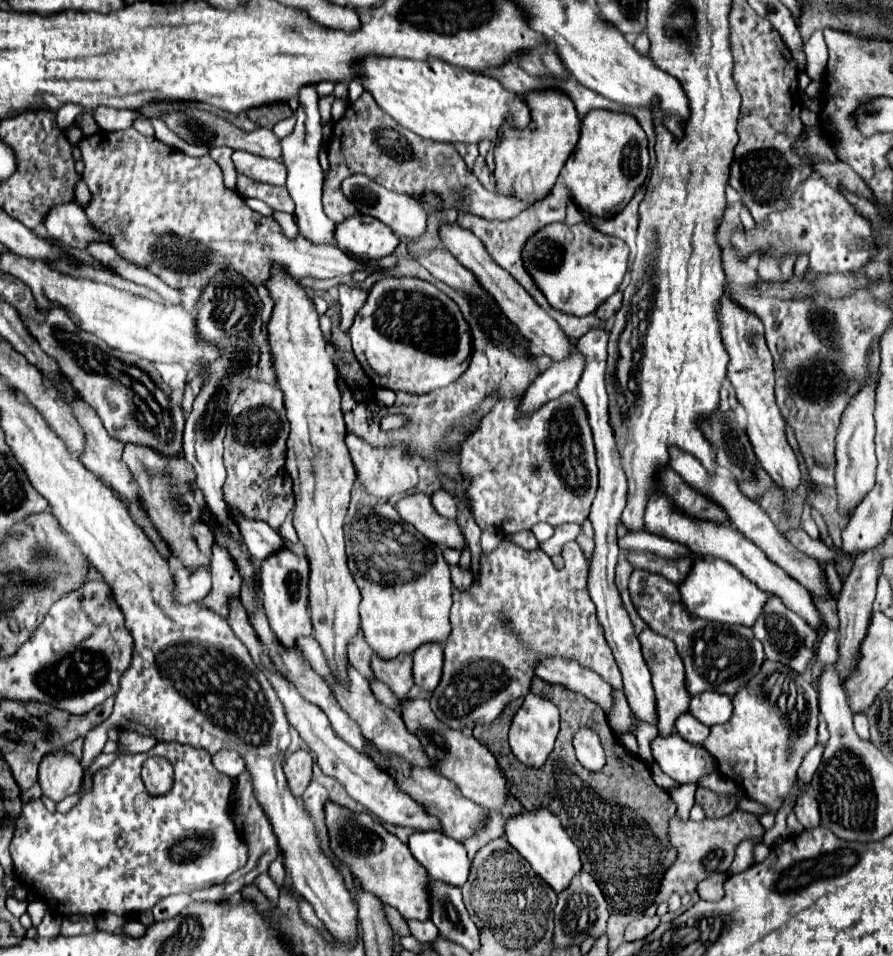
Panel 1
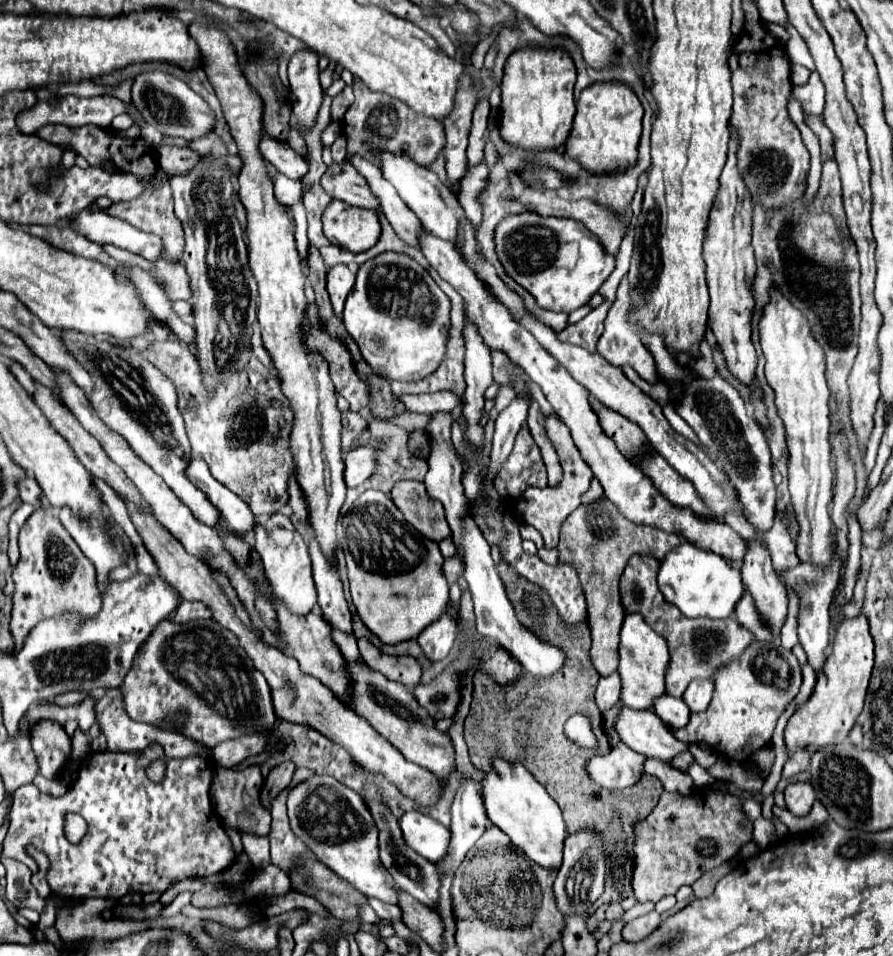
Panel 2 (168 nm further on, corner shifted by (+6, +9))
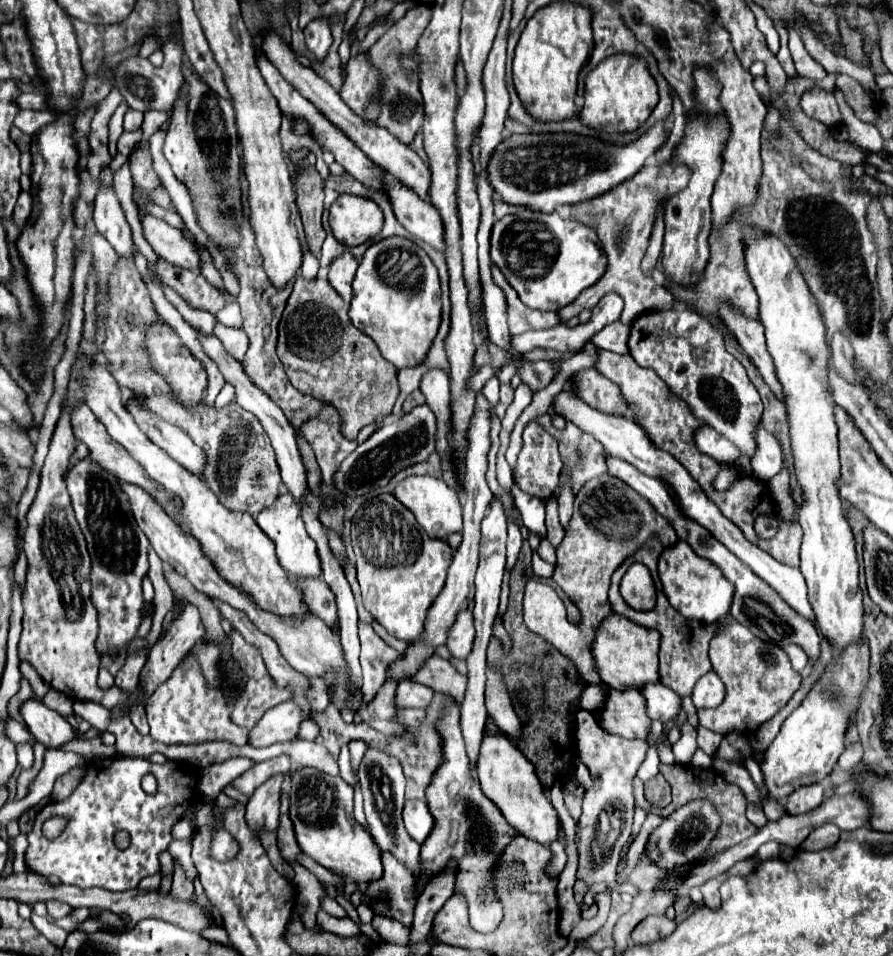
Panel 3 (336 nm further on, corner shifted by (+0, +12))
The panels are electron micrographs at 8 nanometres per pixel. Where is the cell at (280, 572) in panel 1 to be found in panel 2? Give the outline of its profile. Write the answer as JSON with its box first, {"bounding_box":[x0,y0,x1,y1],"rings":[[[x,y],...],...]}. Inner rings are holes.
{"bounding_box":[254,513,316,615],"rings":[[[276,513],[268,517],[262,523],[256,523],[254,527],[254,551],[260,559],[260,565],[264,569],[264,577],[268,579],[272,587],[272,595],[282,601],[292,613],[306,615],[316,605],[316,589],[312,581],[312,561],[308,555],[308,545],[300,537],[300,533],[294,529],[290,519],[282,513]]]}

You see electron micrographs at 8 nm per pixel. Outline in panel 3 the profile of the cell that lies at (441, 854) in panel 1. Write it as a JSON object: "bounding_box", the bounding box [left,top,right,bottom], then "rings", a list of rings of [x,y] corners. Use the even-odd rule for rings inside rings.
{"bounding_box":[402,800,432,844],"rings":[[[406,800],[402,816],[408,834],[418,844],[422,844],[428,838],[428,832],[432,830],[432,814],[428,810],[428,804],[424,800]]]}

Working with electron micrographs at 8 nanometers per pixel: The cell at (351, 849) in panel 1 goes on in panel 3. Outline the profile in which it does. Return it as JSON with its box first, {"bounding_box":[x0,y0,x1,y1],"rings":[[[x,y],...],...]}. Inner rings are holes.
{"bounding_box":[290,766,382,884],"rings":[[[310,766],[298,768],[292,774],[290,786],[290,820],[294,824],[298,846],[304,854],[328,870],[344,872],[358,884],[366,884],[382,874],[380,848],[374,844],[368,830],[354,820],[352,796],[352,786],[348,786],[340,776],[322,774]]]}

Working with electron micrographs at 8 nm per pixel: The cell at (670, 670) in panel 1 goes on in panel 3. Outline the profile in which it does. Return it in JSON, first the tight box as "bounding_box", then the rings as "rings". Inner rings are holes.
{"bounding_box":[592,614,660,690],"rings":[[[610,614],[604,624],[596,628],[596,638],[592,640],[592,656],[602,682],[616,690],[642,688],[648,682],[658,682],[660,633],[652,628],[640,626],[624,616]]]}

